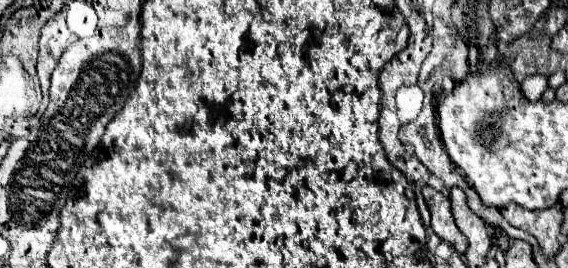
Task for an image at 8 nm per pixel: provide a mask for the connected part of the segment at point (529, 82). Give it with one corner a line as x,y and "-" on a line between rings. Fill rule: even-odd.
540,74
524,78
522,84
520,84
520,90
528,98
528,102
538,102
542,98
542,94
544,94
546,88
548,88
548,78
540,76

